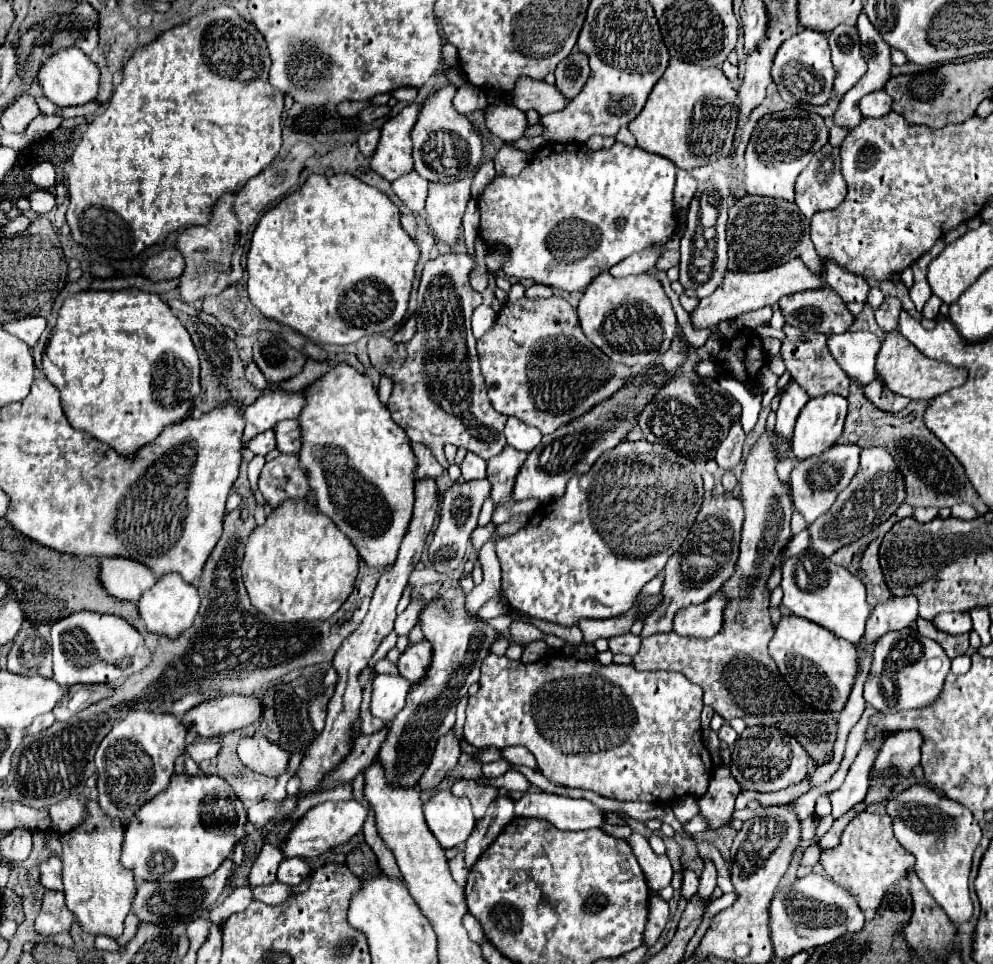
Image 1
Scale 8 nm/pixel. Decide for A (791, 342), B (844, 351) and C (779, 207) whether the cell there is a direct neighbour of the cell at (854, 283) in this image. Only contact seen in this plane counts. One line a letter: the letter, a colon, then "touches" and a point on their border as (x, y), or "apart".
A: apart
B: apart
C: touches (826, 267)

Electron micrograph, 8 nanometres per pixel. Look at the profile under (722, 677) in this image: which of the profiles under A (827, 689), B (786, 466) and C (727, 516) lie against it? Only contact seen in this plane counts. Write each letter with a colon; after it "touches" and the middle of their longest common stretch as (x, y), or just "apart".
A: touches (787, 682)
B: touches (777, 474)
C: touches (739, 544)

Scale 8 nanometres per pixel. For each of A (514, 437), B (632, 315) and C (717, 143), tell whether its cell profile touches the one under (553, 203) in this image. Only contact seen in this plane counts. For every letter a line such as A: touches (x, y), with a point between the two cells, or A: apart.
A: apart
B: touches (594, 279)
C: touches (658, 155)

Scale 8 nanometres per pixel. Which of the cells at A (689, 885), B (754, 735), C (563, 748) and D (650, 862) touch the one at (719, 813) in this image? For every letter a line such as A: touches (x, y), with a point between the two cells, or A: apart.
A: apart
B: touches (734, 778)
C: touches (708, 784)
D: apart

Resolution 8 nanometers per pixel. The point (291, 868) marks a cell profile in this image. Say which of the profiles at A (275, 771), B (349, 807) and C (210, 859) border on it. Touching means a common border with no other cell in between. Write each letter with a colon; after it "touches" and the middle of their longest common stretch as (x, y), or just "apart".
A: apart
B: touches (297, 856)
C: apart

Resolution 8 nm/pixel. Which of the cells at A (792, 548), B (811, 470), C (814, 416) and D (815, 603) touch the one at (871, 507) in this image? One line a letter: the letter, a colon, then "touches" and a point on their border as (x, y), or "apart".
A: touches (809, 536)
B: touches (841, 490)
C: apart
D: touches (819, 552)

